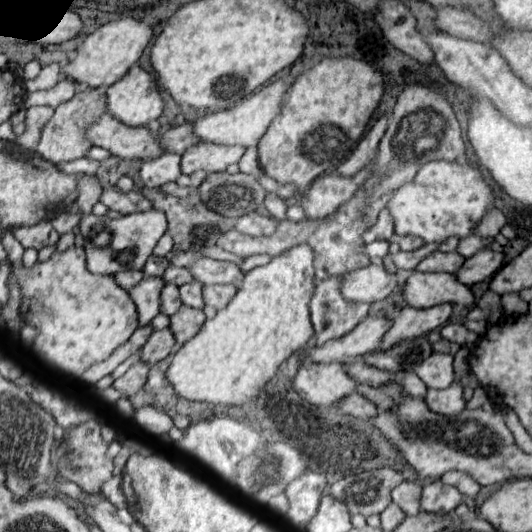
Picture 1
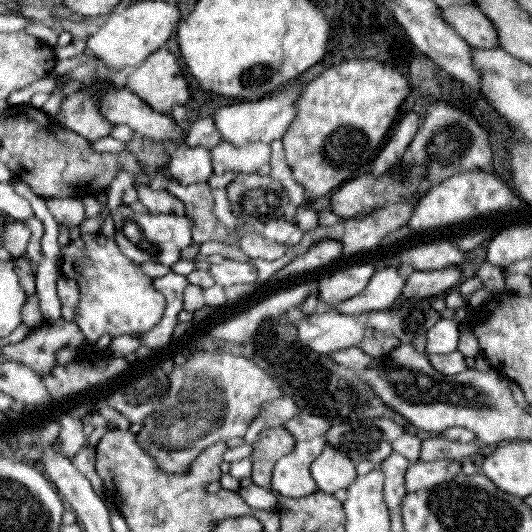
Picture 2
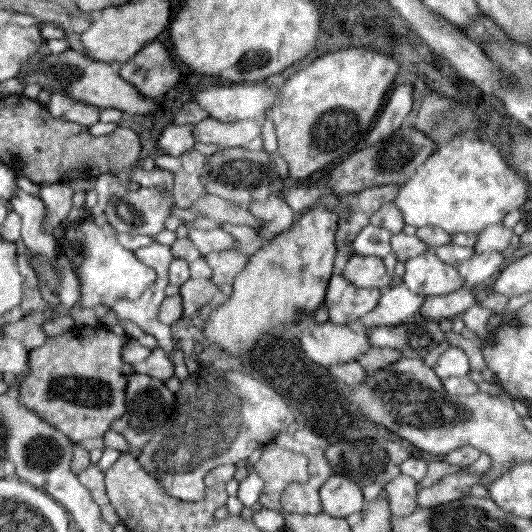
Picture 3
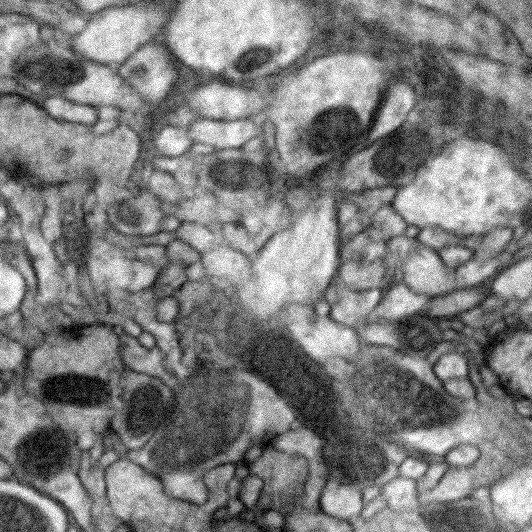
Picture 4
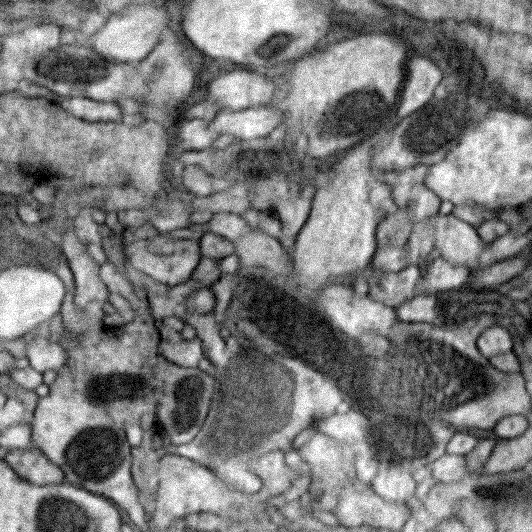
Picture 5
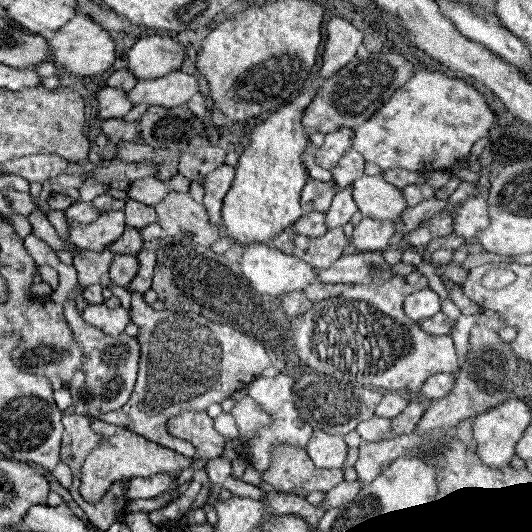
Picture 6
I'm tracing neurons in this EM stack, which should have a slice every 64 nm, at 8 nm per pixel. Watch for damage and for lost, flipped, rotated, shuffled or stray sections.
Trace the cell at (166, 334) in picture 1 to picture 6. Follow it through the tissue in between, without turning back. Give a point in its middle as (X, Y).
(125, 268)

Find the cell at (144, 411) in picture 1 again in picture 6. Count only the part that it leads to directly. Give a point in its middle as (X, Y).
(113, 321)

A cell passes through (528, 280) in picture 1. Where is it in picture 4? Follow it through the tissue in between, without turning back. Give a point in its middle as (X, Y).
(518, 283)

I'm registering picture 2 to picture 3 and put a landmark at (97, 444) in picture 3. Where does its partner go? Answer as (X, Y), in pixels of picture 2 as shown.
(87, 418)

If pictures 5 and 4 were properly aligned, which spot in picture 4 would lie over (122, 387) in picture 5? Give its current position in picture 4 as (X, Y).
(77, 389)

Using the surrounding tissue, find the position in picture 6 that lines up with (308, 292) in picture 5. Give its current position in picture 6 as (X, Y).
(234, 256)

